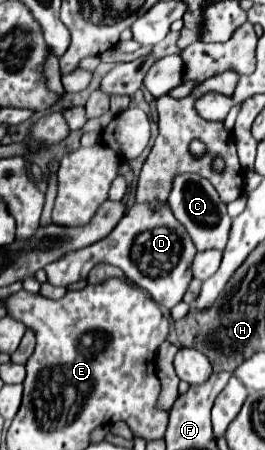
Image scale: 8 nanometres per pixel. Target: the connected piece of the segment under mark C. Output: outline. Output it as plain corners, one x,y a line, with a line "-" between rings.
177,175
171,195
169,195
169,207
175,219
187,229
199,253
207,249
219,249
219,251
225,249
229,229
231,229
231,217
227,215
227,209
209,179
201,175

